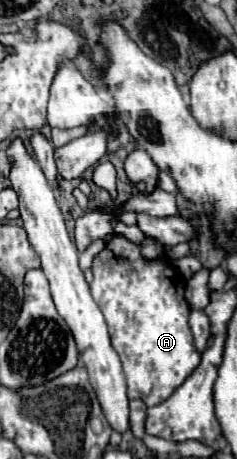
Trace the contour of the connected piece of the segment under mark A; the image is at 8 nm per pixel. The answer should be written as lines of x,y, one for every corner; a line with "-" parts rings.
121,235
109,241
105,251
101,251
95,257
93,275
95,277
91,281
91,295
105,315
105,321
109,325
111,345
121,357
123,373
127,377
129,399
141,399
145,401
147,407
163,403
201,363
201,353
195,349
193,335
187,323
189,305
183,297
185,281
165,259
155,259
155,261
145,259
141,255
139,245
133,245

